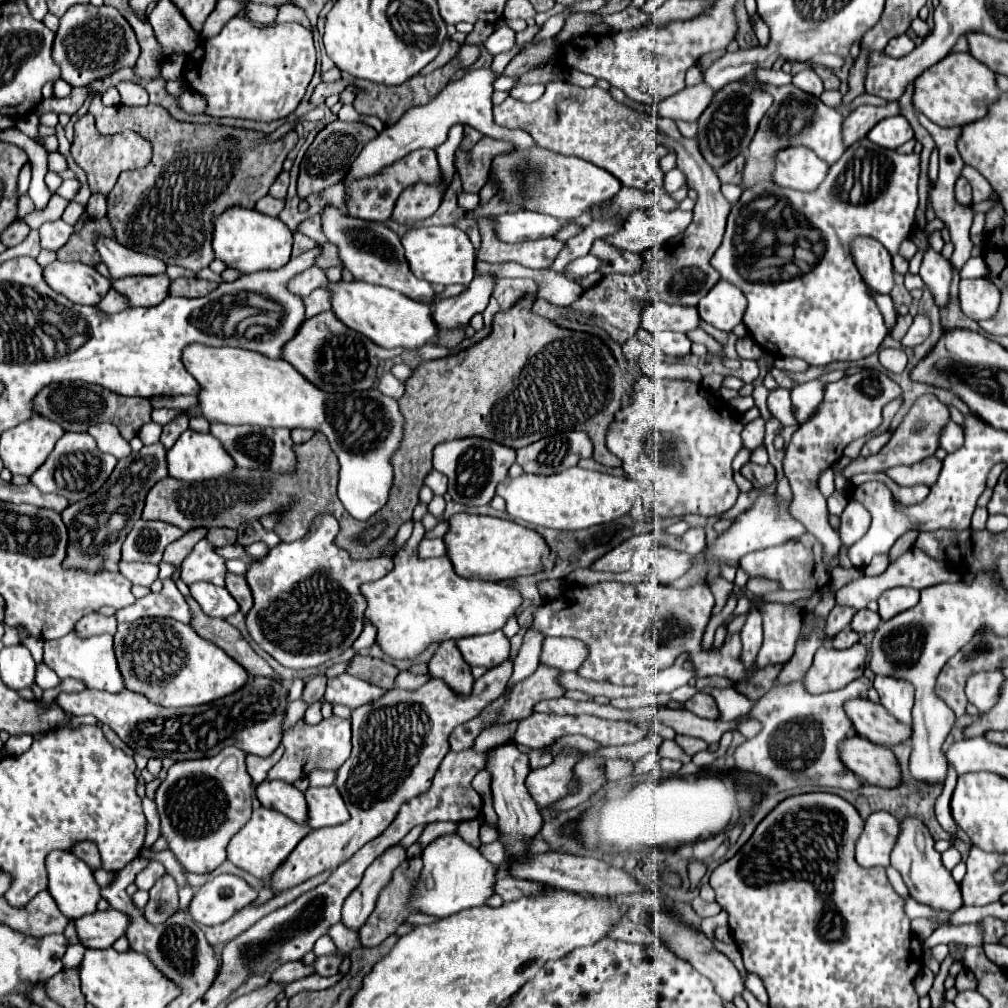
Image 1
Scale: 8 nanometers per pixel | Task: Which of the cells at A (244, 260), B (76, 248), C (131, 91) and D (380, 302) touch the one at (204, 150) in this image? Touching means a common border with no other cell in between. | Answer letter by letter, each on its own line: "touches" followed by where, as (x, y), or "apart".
A: touches (217, 217)
B: touches (111, 226)
C: touches (134, 105)
D: apart

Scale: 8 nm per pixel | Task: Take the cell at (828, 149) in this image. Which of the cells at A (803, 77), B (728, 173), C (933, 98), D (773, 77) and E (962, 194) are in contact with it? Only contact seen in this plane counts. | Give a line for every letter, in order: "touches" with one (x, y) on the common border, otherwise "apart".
A: touches (803, 90)
B: touches (743, 169)
C: apart
D: touches (777, 86)
E: apart

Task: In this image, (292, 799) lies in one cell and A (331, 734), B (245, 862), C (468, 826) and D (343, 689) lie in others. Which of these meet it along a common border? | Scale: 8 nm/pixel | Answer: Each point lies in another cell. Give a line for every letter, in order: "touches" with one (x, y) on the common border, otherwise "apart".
A: touches (281, 780)
B: touches (283, 814)
C: apart
D: apart

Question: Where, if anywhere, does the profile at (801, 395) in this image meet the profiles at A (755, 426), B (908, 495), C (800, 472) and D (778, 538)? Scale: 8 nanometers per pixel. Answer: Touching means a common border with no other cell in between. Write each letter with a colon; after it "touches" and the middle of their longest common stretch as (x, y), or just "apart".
A: apart
B: apart
C: touches (824, 390)
D: apart

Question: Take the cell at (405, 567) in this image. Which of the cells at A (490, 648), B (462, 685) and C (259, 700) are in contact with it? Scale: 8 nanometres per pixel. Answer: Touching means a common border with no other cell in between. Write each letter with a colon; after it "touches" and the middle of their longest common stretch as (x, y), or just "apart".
A: touches (478, 634)
B: touches (447, 639)
C: apart

